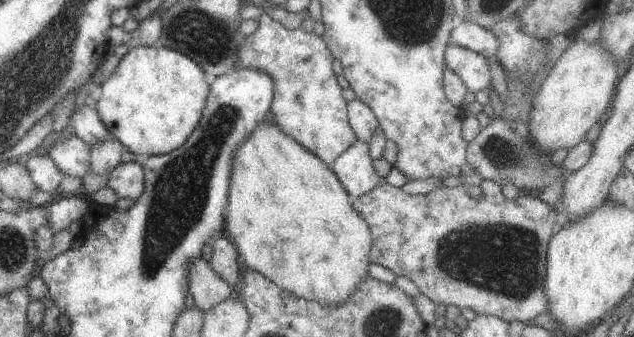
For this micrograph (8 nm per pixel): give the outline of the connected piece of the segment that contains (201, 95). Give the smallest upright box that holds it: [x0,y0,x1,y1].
[96,46,210,159]

